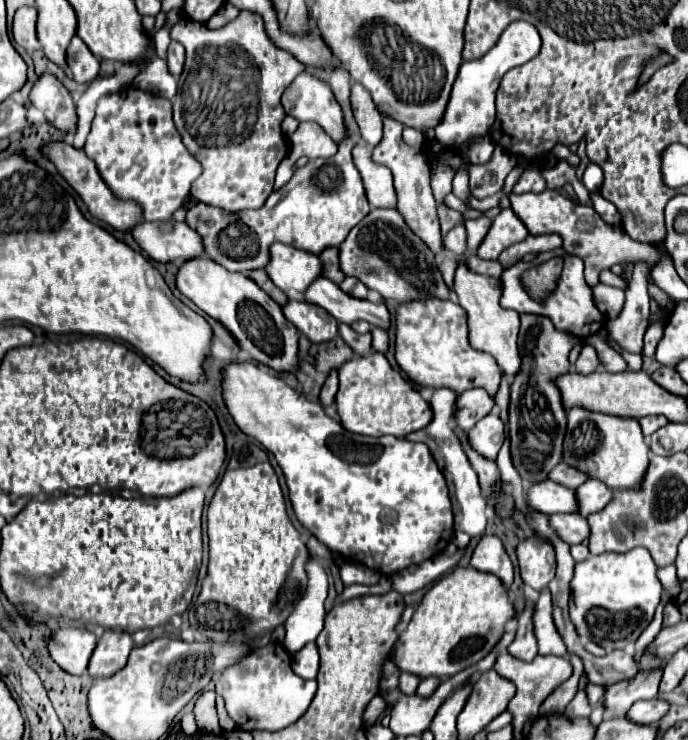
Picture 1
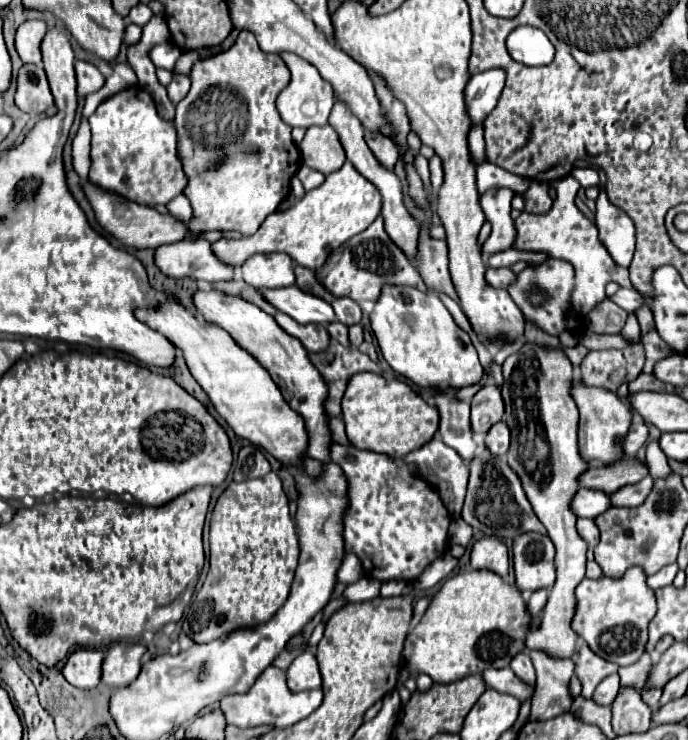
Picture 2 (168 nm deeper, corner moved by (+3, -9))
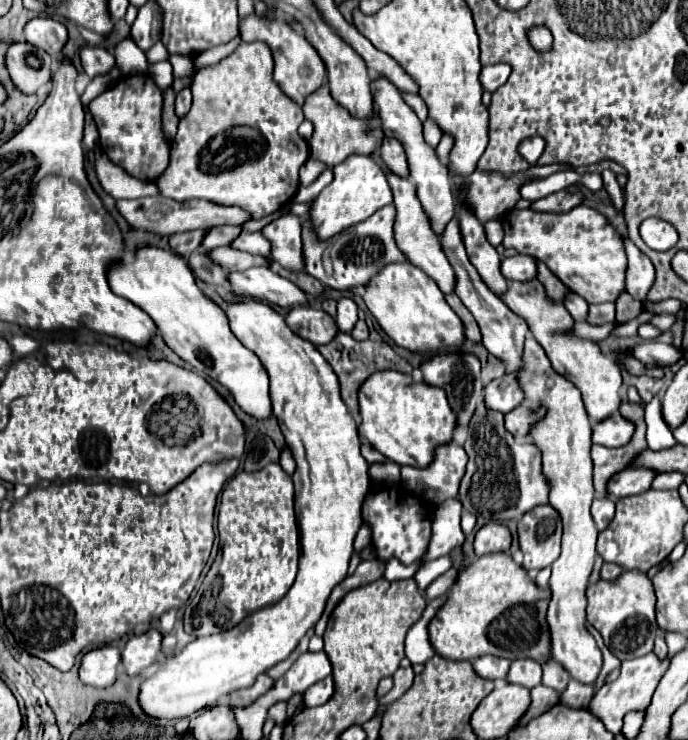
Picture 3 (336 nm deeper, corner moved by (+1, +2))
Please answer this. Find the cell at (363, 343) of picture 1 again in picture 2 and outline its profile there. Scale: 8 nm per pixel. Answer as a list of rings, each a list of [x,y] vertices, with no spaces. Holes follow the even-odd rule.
[[[335,321],[335,323],[329,323],[327,325],[327,331],[329,331],[329,335],[331,337],[335,337],[339,343],[343,343],[345,347],[349,345],[349,337],[347,337],[347,327],[343,325],[343,323],[339,323],[339,321]]]

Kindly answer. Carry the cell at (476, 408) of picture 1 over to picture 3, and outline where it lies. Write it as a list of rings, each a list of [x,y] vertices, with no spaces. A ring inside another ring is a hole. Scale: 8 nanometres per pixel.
[[[503,374],[485,386],[485,406],[497,412],[509,412],[521,404],[521,388],[517,388],[517,376]]]

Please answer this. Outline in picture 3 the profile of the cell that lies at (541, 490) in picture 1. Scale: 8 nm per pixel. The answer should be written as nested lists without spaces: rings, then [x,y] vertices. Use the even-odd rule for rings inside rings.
[[[627,468],[617,472],[613,478],[607,482],[607,494],[609,498],[623,498],[623,496],[633,496],[649,490],[649,484],[657,472],[647,470],[647,468]]]

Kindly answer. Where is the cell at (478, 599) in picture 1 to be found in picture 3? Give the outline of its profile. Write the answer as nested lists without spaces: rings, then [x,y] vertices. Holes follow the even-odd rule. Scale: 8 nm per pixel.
[[[487,554],[469,564],[459,572],[457,582],[447,592],[443,606],[437,610],[435,618],[429,622],[429,642],[441,658],[447,660],[469,660],[491,654],[507,660],[533,658],[541,662],[541,656],[549,656],[549,632],[545,628],[545,612],[549,604],[549,590],[539,590],[535,582],[529,580],[527,572],[517,566],[509,554]]]

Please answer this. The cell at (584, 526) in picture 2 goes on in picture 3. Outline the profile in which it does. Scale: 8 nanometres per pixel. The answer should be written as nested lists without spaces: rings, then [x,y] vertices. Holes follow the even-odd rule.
[[[595,498],[593,500],[591,516],[593,516],[595,524],[597,524],[597,530],[607,528],[609,520],[613,518],[613,508],[615,508],[615,502],[611,498]]]

